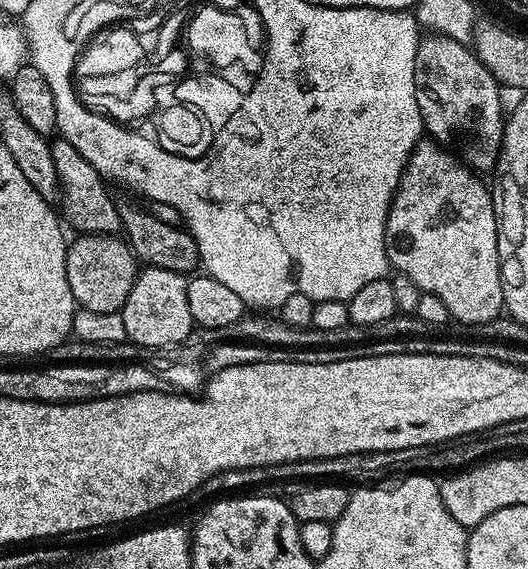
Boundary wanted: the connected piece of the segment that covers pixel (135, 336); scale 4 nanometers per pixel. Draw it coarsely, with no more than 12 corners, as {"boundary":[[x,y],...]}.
{"boundary":[[147,266],[121,309],[139,348],[192,339],[184,273]]}

